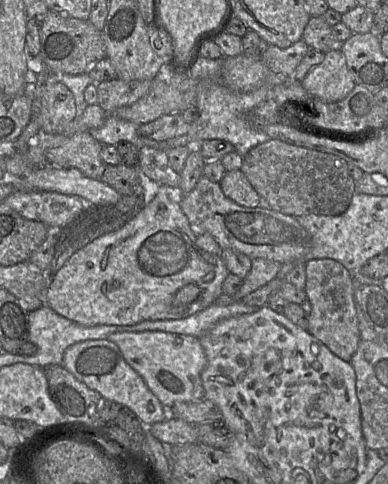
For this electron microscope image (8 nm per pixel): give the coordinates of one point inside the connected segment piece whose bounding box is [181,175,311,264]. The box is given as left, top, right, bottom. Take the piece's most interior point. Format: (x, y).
(257, 232)

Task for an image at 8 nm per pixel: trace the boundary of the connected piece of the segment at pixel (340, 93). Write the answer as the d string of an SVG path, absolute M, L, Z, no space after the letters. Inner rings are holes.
M338 47L325 53L323 61L308 72L301 85L314 99L331 103L344 99L356 83Z

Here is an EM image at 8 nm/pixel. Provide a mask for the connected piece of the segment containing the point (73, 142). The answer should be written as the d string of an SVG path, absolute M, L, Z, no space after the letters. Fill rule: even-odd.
M89 132L76 133L65 143L45 151L48 164L63 168L76 169L84 176L100 180L106 167L100 158L103 145L95 140Z

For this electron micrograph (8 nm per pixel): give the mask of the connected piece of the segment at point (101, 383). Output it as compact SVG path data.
M108 339L86 340L69 346L64 352L62 366L105 399L127 407L146 426L170 415L143 378L125 361L117 345Z

